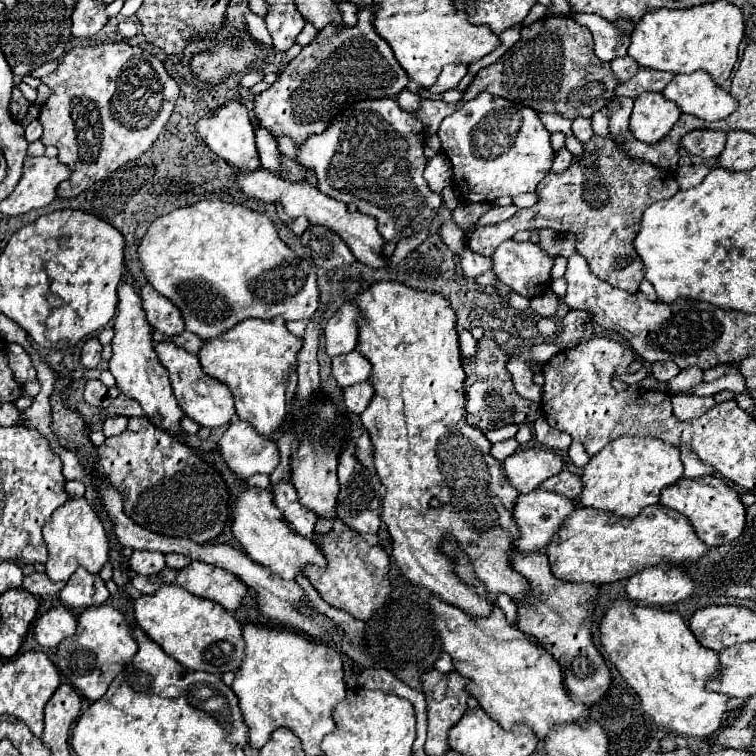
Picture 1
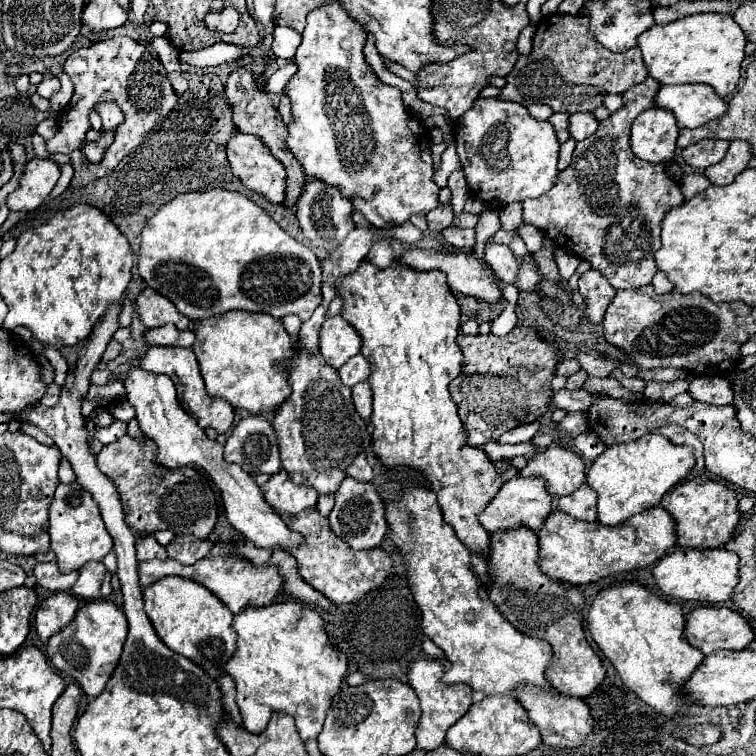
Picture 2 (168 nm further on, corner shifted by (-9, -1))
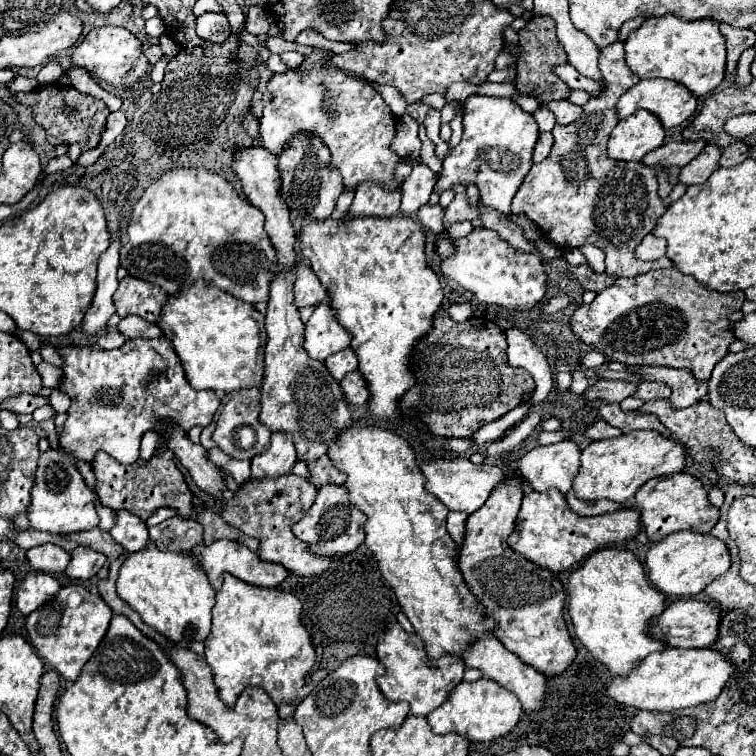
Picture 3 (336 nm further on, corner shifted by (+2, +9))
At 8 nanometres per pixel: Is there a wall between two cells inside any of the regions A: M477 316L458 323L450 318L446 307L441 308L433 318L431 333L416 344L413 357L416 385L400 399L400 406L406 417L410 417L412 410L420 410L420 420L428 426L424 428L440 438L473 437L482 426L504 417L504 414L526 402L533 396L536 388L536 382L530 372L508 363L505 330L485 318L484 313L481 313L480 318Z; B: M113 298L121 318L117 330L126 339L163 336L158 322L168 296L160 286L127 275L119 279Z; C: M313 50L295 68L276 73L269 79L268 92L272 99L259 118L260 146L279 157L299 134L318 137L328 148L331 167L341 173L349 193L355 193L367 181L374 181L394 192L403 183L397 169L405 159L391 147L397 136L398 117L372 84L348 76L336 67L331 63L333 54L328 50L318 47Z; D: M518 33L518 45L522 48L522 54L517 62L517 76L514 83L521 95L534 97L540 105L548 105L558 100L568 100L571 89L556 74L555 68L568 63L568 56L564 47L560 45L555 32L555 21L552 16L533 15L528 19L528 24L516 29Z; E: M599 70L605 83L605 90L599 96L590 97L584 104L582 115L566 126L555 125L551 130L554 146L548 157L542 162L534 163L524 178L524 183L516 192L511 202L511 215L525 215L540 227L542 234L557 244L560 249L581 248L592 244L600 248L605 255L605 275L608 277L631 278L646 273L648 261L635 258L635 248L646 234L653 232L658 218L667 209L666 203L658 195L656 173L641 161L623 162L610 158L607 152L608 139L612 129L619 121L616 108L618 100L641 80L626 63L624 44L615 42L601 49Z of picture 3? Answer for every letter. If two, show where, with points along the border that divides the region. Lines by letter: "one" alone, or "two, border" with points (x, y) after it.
A: one
B: two, border (121, 318), (128, 314), (136, 314), (157, 323)
C: one
D: one
E: one

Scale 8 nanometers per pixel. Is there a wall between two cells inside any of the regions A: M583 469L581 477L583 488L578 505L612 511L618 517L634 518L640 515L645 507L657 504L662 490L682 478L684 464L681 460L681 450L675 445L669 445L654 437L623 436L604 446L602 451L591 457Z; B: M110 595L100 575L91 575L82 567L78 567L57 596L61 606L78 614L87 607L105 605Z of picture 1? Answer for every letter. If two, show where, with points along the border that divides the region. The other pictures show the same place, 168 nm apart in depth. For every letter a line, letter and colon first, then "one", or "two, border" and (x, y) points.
A: one
B: one

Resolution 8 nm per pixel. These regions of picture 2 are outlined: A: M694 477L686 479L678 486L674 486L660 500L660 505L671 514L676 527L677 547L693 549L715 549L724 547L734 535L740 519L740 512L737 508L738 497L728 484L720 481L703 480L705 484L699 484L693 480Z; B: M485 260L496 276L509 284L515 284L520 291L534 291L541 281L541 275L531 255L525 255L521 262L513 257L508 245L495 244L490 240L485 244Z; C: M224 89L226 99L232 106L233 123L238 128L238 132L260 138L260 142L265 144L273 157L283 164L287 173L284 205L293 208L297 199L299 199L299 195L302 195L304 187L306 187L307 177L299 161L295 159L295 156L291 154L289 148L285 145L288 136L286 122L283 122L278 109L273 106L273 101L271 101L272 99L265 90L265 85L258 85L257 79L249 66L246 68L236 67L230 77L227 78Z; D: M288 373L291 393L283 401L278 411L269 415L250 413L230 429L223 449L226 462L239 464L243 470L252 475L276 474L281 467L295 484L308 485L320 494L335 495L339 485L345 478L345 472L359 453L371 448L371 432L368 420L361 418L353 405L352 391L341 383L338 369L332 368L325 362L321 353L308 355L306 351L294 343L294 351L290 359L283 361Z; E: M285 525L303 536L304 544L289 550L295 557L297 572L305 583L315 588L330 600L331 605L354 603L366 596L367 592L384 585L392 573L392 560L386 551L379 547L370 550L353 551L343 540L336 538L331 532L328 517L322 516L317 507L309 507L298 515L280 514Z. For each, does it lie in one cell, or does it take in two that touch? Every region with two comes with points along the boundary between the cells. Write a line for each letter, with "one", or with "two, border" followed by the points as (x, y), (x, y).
A: one
B: one
C: one
D: two, border (271, 418), (270, 422), (276, 437), (278, 456), (282, 466)
E: one

